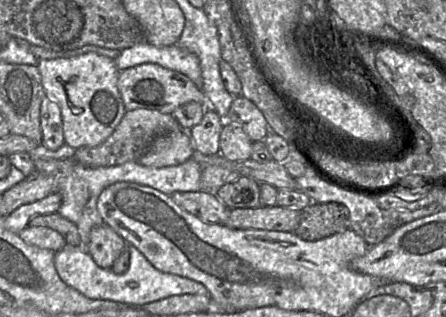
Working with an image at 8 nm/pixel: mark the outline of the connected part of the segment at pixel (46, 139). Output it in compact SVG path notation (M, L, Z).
M47 95L40 108L41 143L50 150L56 150L64 144L63 124L59 105Z

